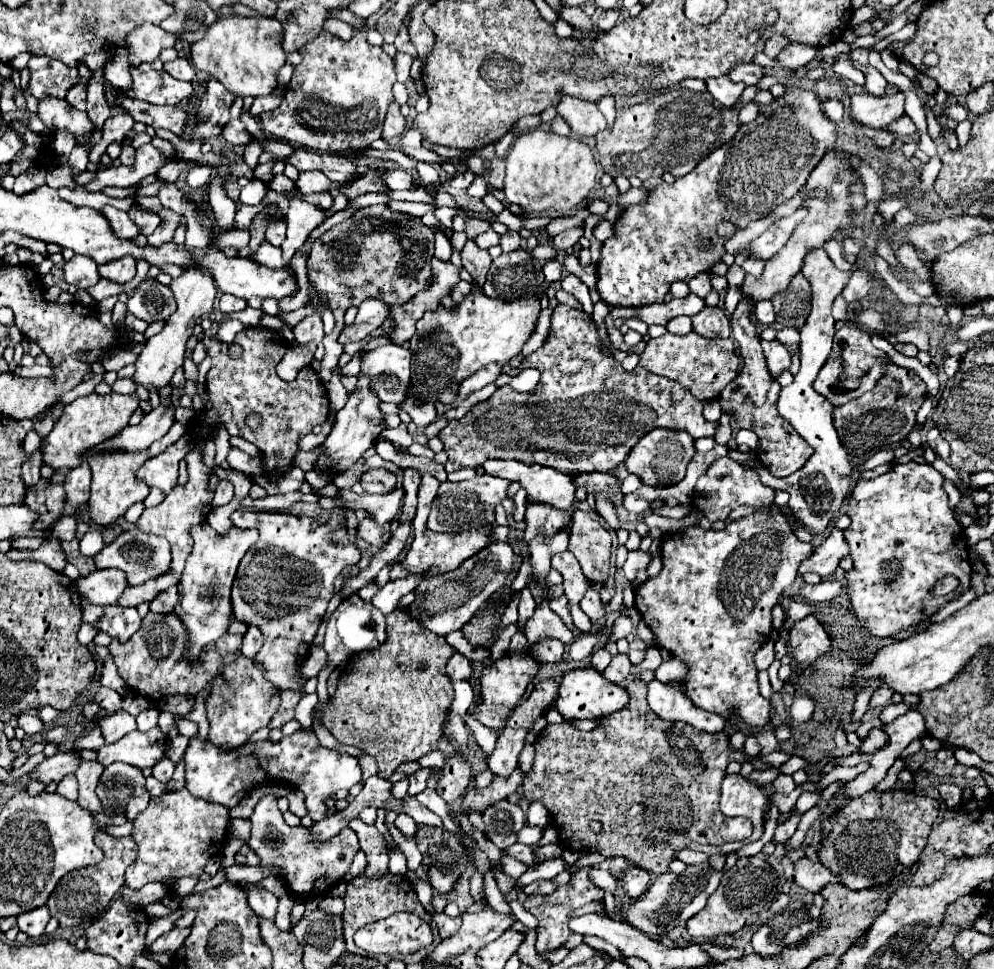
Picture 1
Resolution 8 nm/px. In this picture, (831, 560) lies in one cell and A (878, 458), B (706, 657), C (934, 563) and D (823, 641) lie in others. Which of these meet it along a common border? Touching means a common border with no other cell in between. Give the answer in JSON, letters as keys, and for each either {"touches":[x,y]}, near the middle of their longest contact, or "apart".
{"A":"apart","B":{"touches":[804,560]},"C":{"touches":[845,541]},"D":"apart"}

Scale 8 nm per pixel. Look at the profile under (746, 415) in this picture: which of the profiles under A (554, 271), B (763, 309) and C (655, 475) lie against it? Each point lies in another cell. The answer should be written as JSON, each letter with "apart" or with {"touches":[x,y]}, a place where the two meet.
{"A":"apart","B":{"touches":[752,312]},"C":"apart"}

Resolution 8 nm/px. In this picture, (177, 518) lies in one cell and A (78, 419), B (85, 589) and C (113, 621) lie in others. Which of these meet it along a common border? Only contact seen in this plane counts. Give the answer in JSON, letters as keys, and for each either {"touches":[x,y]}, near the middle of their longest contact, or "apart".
{"A":"apart","B":{"touches":[122,593]},"C":{"touches":[127,605]}}

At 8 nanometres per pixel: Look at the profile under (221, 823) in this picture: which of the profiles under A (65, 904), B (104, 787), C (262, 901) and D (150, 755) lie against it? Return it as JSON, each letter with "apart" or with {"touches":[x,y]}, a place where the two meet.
{"A":{"touches":[134,859]},"B":{"touches":[144,809]},"C":"apart","D":"apart"}

